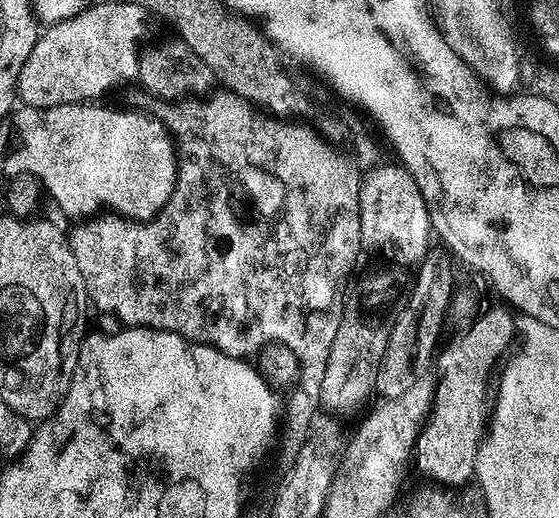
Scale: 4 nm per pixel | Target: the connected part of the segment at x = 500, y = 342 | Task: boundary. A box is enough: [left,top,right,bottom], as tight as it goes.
[414,306,518,489]

